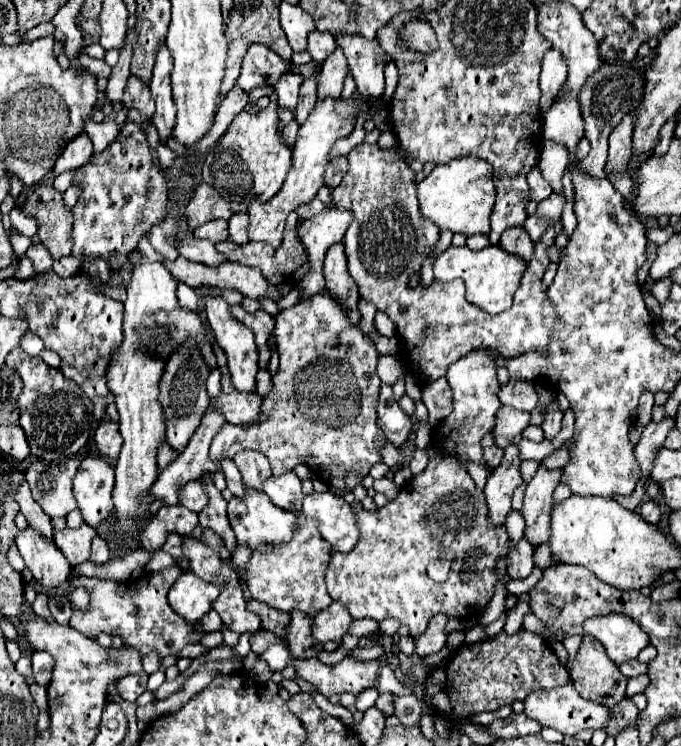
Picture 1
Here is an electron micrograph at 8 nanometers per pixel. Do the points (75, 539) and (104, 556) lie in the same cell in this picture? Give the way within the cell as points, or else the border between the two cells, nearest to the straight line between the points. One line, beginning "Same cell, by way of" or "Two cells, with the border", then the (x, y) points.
Two cells, with the border (89, 561), (92, 540), (99, 533)

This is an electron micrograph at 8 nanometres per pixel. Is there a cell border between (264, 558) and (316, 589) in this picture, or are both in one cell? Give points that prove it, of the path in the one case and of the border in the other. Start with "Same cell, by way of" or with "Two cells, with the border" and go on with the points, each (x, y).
Same cell, by way of (308, 585)

